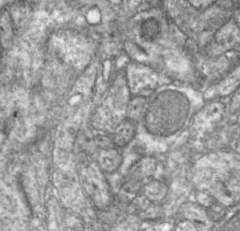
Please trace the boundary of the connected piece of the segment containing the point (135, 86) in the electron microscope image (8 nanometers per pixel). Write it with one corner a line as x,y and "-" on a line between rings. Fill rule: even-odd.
137,62
125,63
122,71
132,96
148,98
158,86
173,83
164,74

